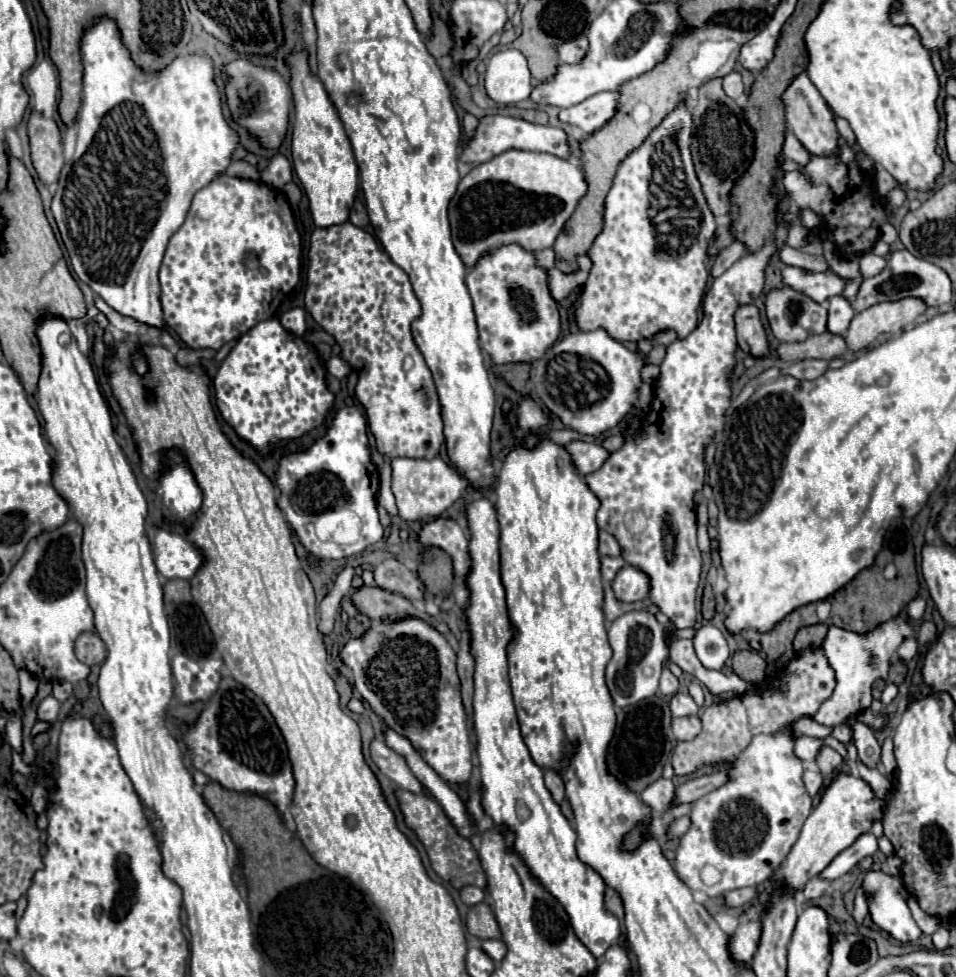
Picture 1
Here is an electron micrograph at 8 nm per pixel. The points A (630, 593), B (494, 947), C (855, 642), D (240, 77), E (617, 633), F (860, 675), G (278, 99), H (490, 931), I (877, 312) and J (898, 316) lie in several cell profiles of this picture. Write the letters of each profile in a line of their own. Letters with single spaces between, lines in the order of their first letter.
A
B
C F
D G
E
H
I J

